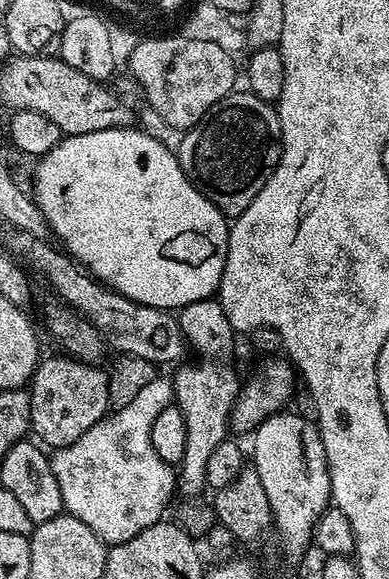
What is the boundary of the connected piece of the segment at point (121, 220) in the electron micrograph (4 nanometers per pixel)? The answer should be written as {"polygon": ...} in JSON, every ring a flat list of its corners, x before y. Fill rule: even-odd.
{"polygon":[[136,126,111,128,110,130,98,130,94,134,64,136,58,146,54,146,46,155,39,157,37,164,40,165,36,168,34,199,36,205,40,207,44,220,48,223,49,233,53,237,57,236,55,239,62,245,63,251,100,283,139,304,165,310,179,310,185,308,190,302,207,300,217,295,222,270,226,266,230,220,229,217,220,213,218,206,214,206,214,202,210,202,210,198,206,198,192,185,190,178,186,178,176,152,173,149,171,152,158,137,151,136,148,132,139,132,138,128]]}

